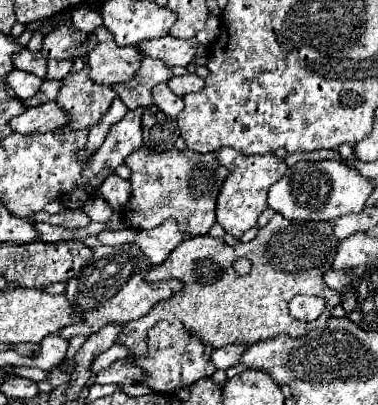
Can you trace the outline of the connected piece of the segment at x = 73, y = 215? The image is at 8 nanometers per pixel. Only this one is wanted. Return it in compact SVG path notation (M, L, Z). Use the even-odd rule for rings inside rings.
M63 207L57 215L49 215L47 211L41 211L37 215L33 215L35 221L45 221L45 223L51 223L51 225L61 225L61 227L67 227L67 229L77 229L77 227L85 227L91 223L91 219L87 217L87 213L83 209L69 209L69 207Z

